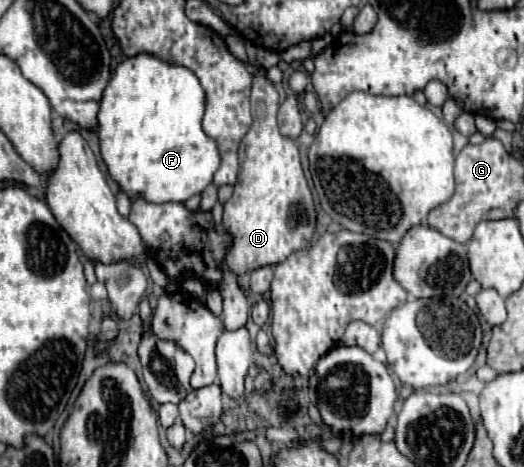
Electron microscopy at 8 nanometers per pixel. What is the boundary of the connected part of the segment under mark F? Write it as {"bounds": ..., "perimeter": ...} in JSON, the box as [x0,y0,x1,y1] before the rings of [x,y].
{"bounds":[97,54,221,204],"perimeter":[[[139,54],[133,58],[125,58],[115,68],[99,102],[97,136],[101,158],[109,170],[109,176],[131,200],[145,198],[155,200],[157,204],[185,202],[187,198],[203,192],[203,188],[211,184],[221,158],[215,140],[211,140],[201,130],[203,108],[205,92],[197,76],[183,66],[171,66],[149,54]]]}

